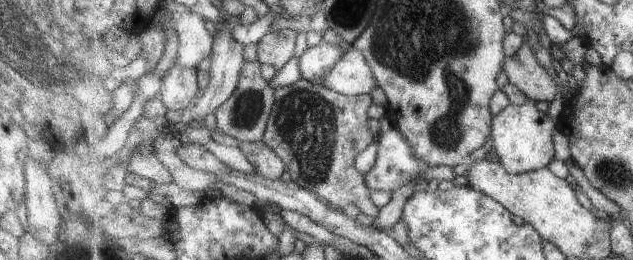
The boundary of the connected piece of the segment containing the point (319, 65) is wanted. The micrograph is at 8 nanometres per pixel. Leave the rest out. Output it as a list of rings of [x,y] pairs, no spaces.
[[[322,41],[317,46],[306,48],[300,57],[300,71],[304,75],[302,79],[324,86],[326,75],[342,57],[344,57],[344,49],[341,43],[329,44]]]

